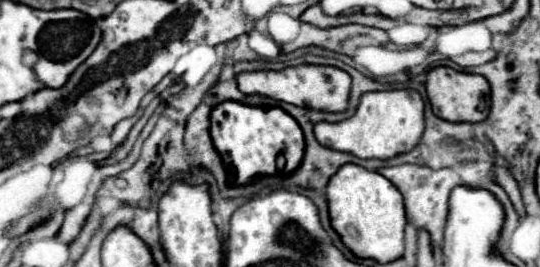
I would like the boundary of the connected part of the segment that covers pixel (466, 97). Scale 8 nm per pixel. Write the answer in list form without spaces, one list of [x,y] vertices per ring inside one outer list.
[[[433,67],[427,73],[427,97],[433,107],[433,113],[445,121],[483,121],[489,113],[491,89],[483,75],[471,75],[463,71],[455,71],[451,67]]]

